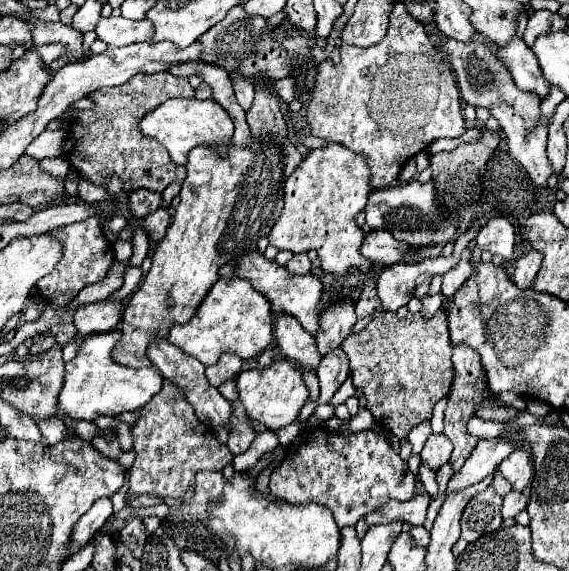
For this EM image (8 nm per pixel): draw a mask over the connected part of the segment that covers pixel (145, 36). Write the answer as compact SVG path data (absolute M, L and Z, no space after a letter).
M100 18L96 26L96 34L100 40L104 40L110 46L128 46L136 42L150 42L154 28L144 18L140 22L128 20L128 18Z

